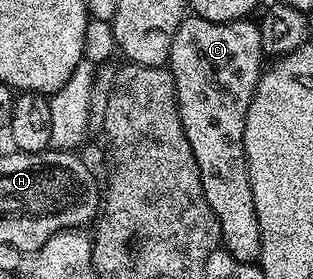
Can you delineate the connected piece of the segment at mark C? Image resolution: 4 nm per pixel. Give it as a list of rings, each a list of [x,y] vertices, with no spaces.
[[[197,16],[183,18],[172,36],[168,69],[174,78],[180,124],[184,128],[184,136],[188,136],[188,144],[192,144],[192,156],[196,156],[196,164],[200,168],[200,184],[204,188],[204,196],[212,212],[216,212],[222,233],[222,246],[232,256],[236,256],[236,260],[257,263],[262,256],[260,220],[256,220],[256,204],[252,200],[252,184],[244,156],[244,120],[248,116],[248,104],[252,104],[252,96],[264,69],[257,21],[213,22]]]

